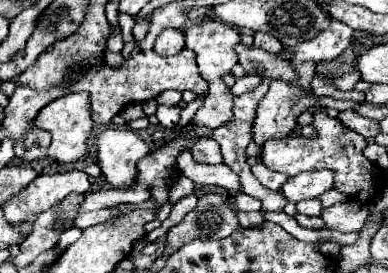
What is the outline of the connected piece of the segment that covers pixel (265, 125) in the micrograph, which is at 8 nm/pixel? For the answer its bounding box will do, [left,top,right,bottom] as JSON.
[252,63,357,149]

